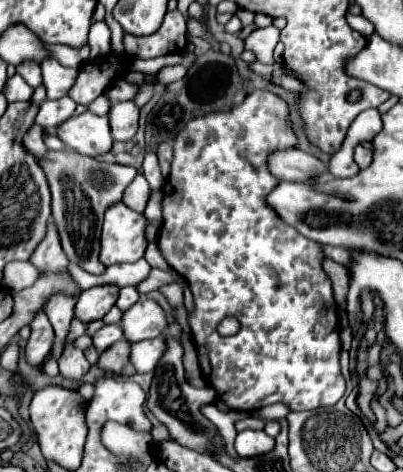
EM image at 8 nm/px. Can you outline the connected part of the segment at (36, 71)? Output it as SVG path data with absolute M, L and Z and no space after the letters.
M24 61L16 67L16 71L24 77L24 81L30 85L30 87L38 87L42 83L42 75L40 75L40 65L36 61Z

